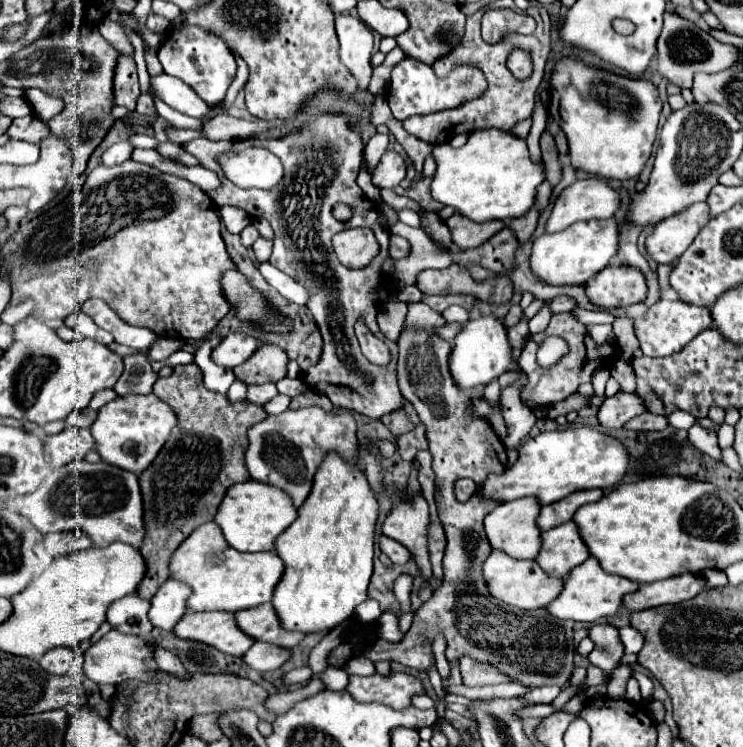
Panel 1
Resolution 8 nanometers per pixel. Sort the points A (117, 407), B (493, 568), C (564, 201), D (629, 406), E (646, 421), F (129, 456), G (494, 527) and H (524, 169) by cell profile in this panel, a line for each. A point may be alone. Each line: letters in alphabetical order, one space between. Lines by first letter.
A F
B
C
D
E
G
H

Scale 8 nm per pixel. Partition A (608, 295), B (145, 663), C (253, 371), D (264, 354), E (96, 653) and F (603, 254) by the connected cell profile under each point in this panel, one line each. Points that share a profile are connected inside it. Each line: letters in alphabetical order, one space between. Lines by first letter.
A
B E
C D
F

